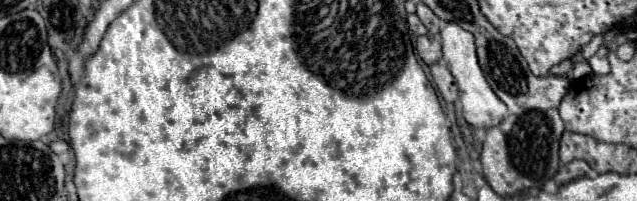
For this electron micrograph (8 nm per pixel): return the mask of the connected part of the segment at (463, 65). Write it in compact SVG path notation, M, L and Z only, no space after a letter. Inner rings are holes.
M447 23L445 29L441 29L441 43L443 43L443 61L459 85L459 99L463 105L465 121L471 127L483 127L483 129L491 129L491 127L499 125L507 117L507 107L493 93L493 89L489 87L489 83L477 63L473 35L469 31L461 29L457 23Z

